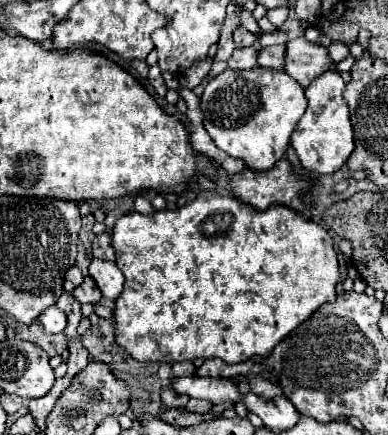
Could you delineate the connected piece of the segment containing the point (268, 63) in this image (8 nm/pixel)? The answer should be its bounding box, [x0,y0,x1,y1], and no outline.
[258,45,284,69]

